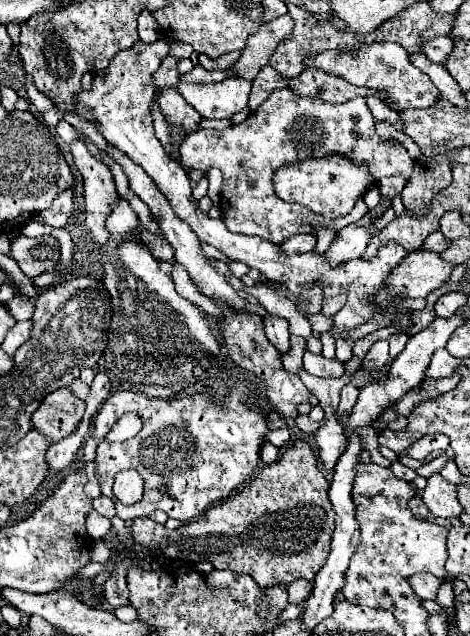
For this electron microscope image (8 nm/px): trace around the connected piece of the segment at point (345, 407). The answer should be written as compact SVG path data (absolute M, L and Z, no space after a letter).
M346 385L342 389L342 395L340 395L340 405L338 405L338 411L336 411L336 419L340 419L340 415L344 413L350 413L354 403L356 403L356 397L358 397L358 389L354 385Z

